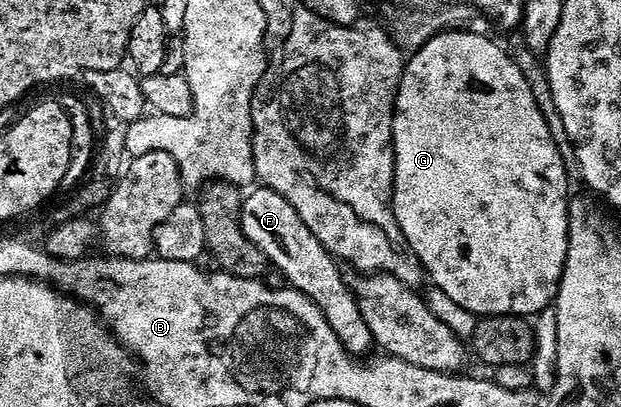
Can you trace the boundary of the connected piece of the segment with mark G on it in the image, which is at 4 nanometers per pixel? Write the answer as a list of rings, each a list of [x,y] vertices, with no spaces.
[[[469,28],[445,29],[427,40],[417,50],[408,55],[401,71],[399,88],[393,105],[393,173],[392,208],[395,220],[407,240],[407,244],[421,261],[422,271],[430,278],[432,285],[442,289],[447,296],[469,309],[476,316],[486,314],[519,314],[534,316],[545,305],[557,297],[557,285],[563,272],[567,256],[567,220],[569,219],[569,200],[571,181],[564,170],[559,149],[551,140],[550,129],[535,104],[534,97],[527,86],[519,68],[512,62],[505,46],[492,42],[485,34],[472,34]]]

